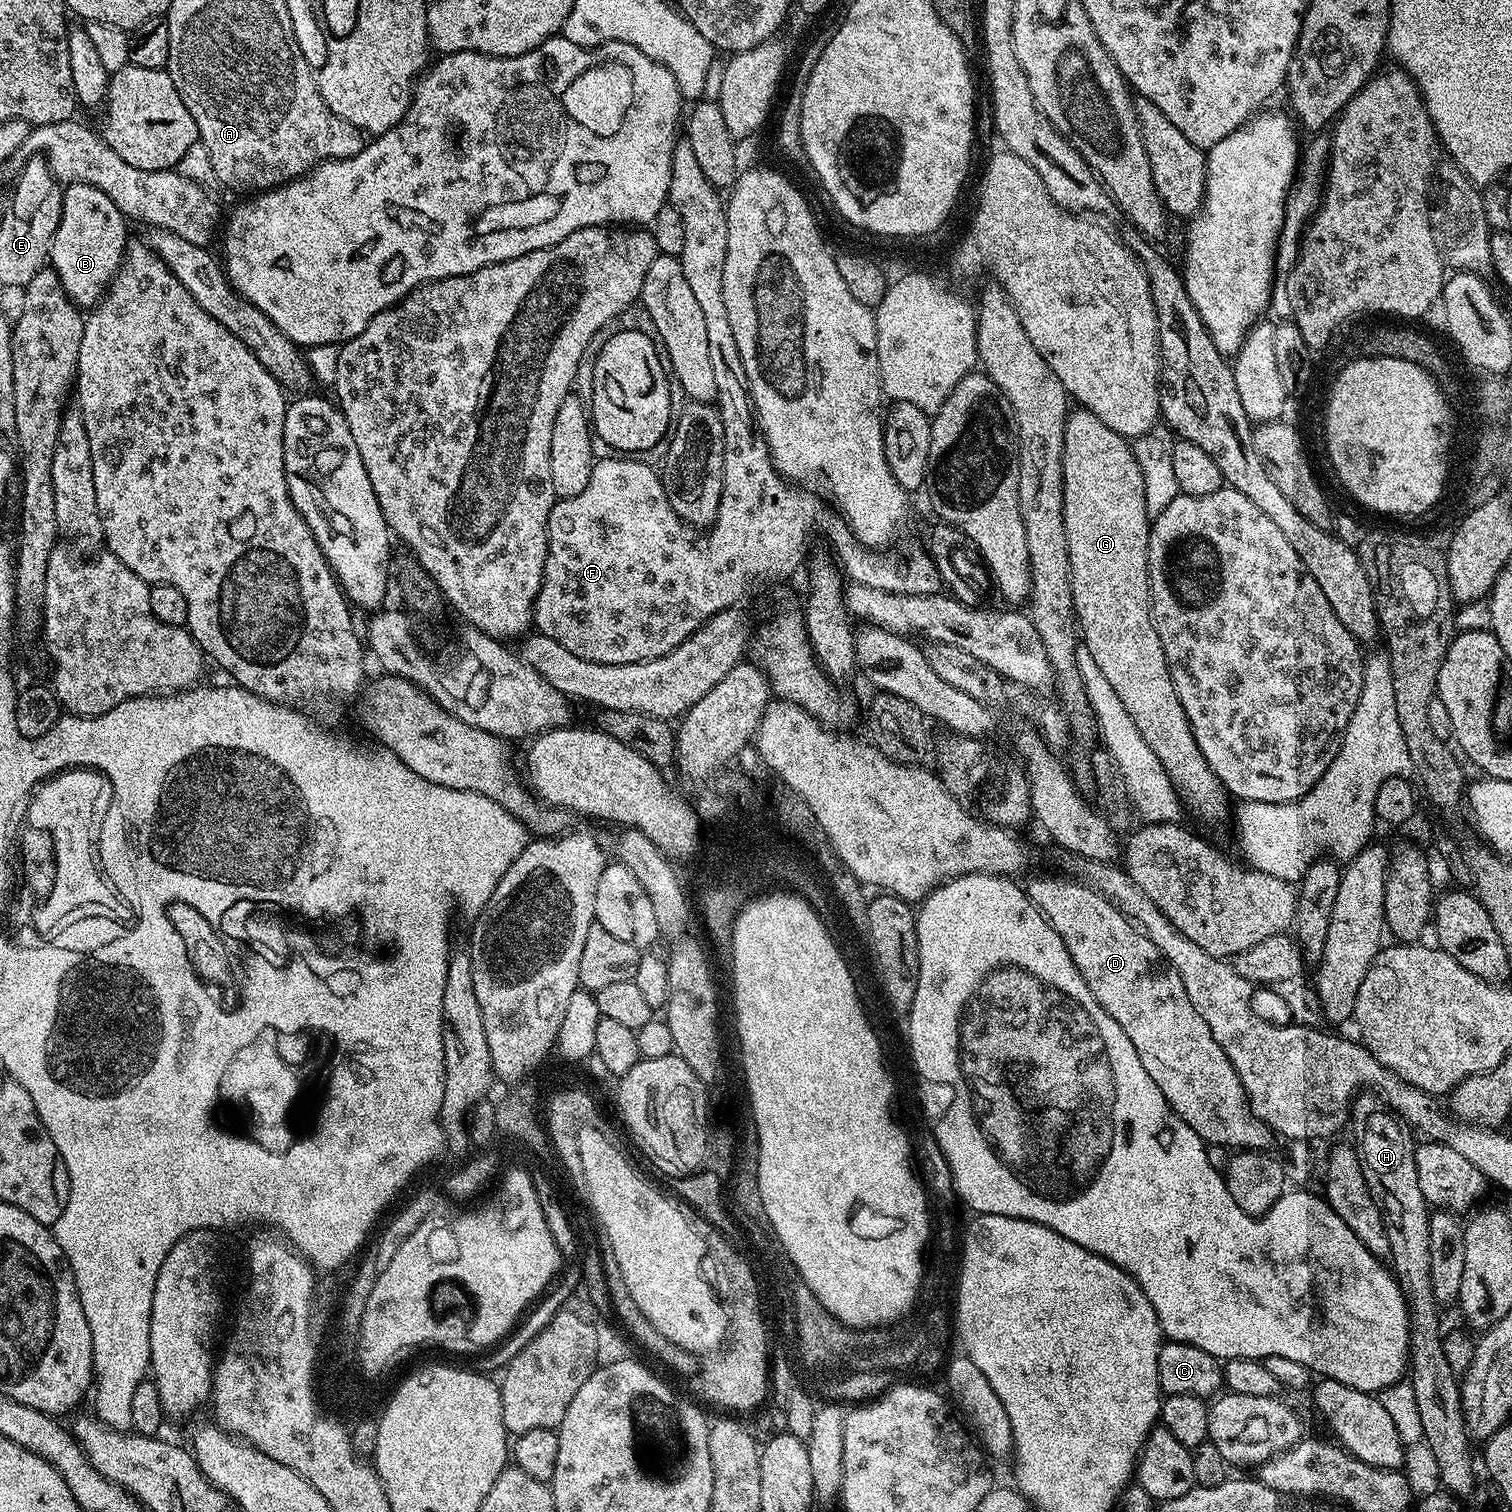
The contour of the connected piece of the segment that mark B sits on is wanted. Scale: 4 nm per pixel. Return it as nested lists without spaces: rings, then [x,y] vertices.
[[[70,184],[63,190],[64,197],[58,200],[58,230],[48,251],[50,267],[58,274],[62,290],[66,290],[73,304],[81,310],[91,310],[100,303],[124,261],[124,250],[130,243],[129,225],[118,206],[114,206],[98,186]]]

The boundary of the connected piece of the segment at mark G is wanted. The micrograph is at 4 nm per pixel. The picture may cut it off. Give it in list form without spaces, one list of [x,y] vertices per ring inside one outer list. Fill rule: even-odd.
[[[1087,410],[1076,411],[1073,411],[1064,422],[1062,474],[1064,475],[1064,525],[1066,526],[1066,538],[1070,550],[1070,570],[1072,571],[1070,582],[1072,583],[1078,632],[1082,637],[1082,646],[1086,650],[1090,650],[1090,654],[1094,657],[1094,663],[1102,669],[1103,676],[1110,681],[1110,687],[1118,693],[1118,698],[1122,698],[1122,706],[1126,706],[1126,714],[1130,714],[1134,726],[1138,726],[1146,746],[1150,746],[1150,750],[1154,750],[1154,754],[1162,762],[1174,790],[1180,795],[1180,803],[1186,809],[1187,815],[1189,812],[1190,815],[1208,822],[1224,820],[1227,816],[1229,819],[1229,794],[1222,786],[1220,779],[1214,774],[1214,770],[1210,770],[1210,766],[1206,766],[1206,758],[1202,758],[1202,750],[1198,750],[1198,742],[1194,738],[1192,727],[1186,718],[1186,710],[1174,690],[1174,682],[1170,678],[1166,654],[1162,650],[1162,642],[1158,642],[1158,630],[1154,630],[1152,593],[1148,590],[1148,529],[1150,527],[1150,517],[1146,510],[1146,490],[1142,486],[1142,470],[1138,470],[1136,455],[1132,453],[1132,444],[1125,437],[1120,436],[1114,430],[1110,430],[1110,426],[1106,426],[1106,422],[1102,422],[1094,413]]]

